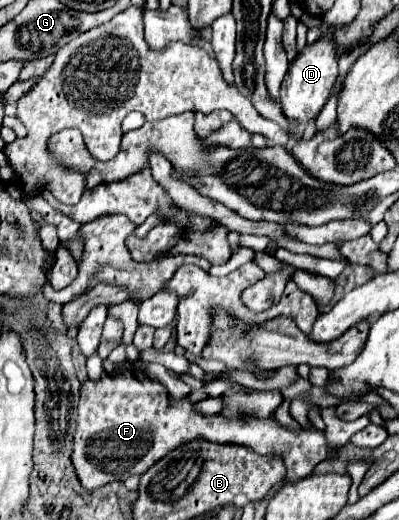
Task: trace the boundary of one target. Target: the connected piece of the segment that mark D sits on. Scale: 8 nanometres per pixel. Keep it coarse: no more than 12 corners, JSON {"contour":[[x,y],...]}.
{"contour":[[333,38],[291,62],[281,84],[289,136],[303,138],[337,82]]}

